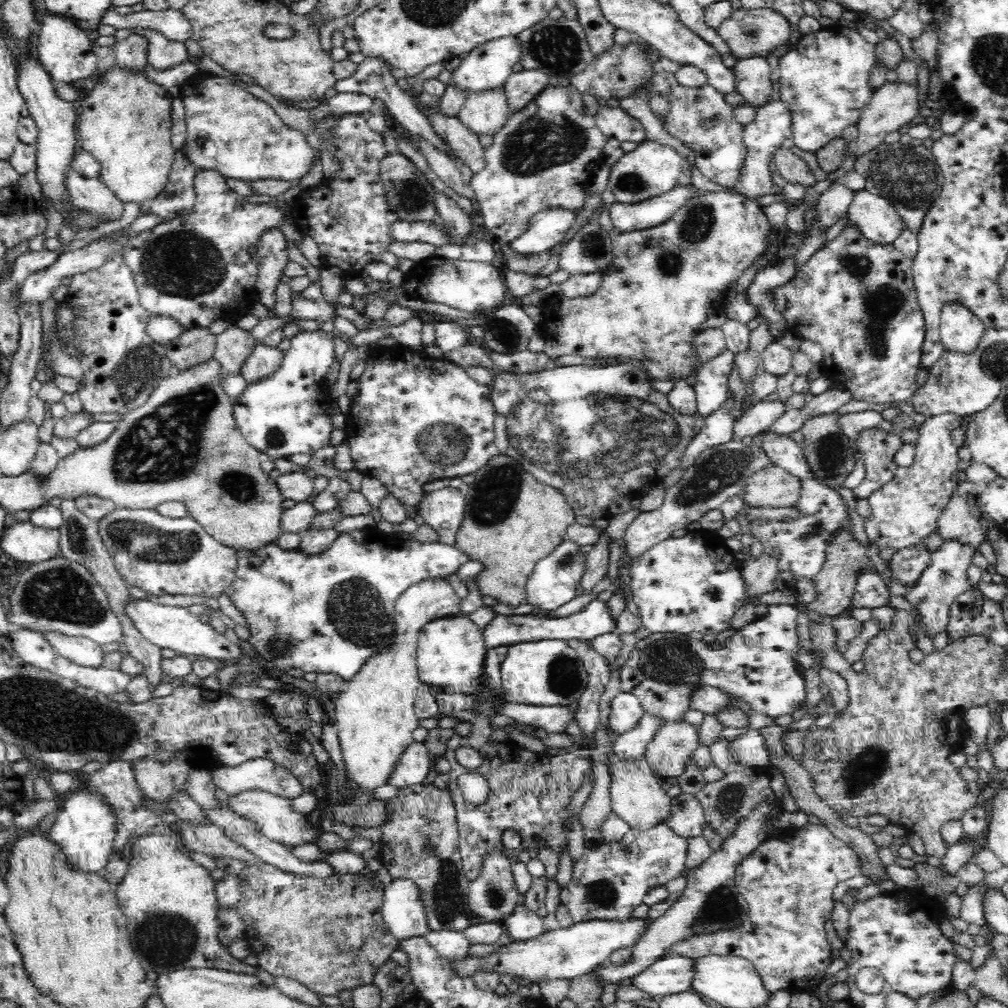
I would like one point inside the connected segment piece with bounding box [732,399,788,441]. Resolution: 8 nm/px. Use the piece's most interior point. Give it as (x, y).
(756, 420)

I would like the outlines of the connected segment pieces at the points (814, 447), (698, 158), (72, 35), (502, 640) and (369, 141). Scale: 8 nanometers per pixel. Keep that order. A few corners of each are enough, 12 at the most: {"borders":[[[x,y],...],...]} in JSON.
{"borders":[[[840,415],[805,420],[800,432],[812,476],[836,491],[854,470]],[[661,69],[662,125],[696,168],[735,187],[747,151],[734,107]],[[45,14],[36,54],[56,87],[94,80],[72,17]],[[605,602],[568,618],[498,614],[487,648],[538,639],[592,640],[617,631]],[[342,116],[342,170],[291,207],[323,264],[358,275],[388,251],[382,134]]]}

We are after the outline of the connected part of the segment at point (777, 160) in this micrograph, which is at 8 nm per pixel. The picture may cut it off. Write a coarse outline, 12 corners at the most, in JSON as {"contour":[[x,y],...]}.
{"contour":[[781,149],[772,157],[784,182],[816,184],[808,164],[792,150]]}

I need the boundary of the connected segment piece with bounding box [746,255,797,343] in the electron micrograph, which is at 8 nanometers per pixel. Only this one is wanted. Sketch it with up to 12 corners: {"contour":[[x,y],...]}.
{"contour":[[794,255],[760,267],[748,302],[768,322],[772,343],[789,334],[772,291],[796,274]]}

